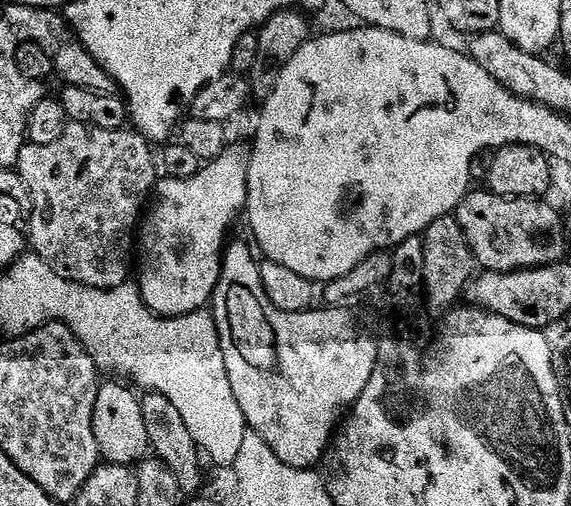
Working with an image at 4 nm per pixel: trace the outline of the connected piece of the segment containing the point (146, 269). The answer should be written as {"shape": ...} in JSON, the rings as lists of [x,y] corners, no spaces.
{"shape":[[[229,146],[216,160],[210,160],[202,166],[194,177],[182,180],[158,179],[155,185],[155,199],[139,228],[139,287],[143,302],[156,316],[186,316],[202,311],[212,301],[221,277],[221,257],[225,255],[227,241],[230,239],[229,227],[236,222],[237,215],[245,212],[248,177],[249,156],[246,149],[244,152],[241,148]]]}

